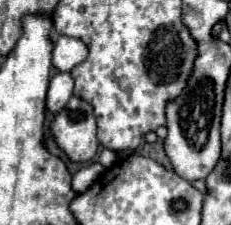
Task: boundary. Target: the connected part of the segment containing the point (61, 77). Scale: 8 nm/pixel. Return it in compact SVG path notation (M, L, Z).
M59 72L53 76L47 92L47 110L49 112L61 112L69 98L73 96L73 76L71 72Z

